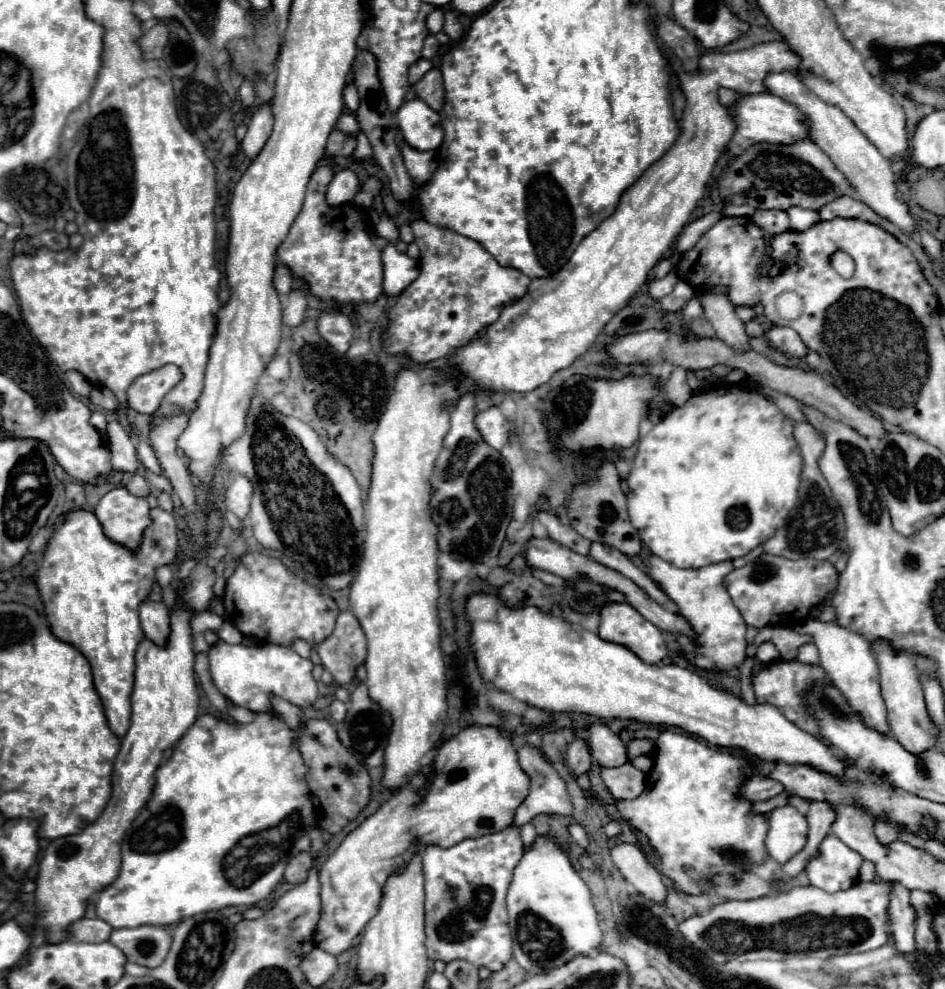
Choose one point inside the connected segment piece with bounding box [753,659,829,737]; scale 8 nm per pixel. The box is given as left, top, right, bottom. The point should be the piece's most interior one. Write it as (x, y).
(780, 683)

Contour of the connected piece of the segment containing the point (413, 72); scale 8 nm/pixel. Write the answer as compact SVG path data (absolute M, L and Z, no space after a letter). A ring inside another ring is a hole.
M427 59L415 61L415 65L411 65L411 69L409 69L409 83L415 85L431 67L433 67L433 65L431 65L431 61L427 61Z

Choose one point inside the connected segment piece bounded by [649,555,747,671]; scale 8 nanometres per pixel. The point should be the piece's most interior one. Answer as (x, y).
(699, 594)

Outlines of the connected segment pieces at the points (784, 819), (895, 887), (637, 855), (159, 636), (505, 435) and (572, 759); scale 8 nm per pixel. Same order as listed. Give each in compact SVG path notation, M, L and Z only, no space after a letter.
M785 805L769 813L767 851L779 863L787 863L803 849L807 841L807 819L793 807Z
M899 883L891 885L889 893L889 929L893 943L899 953L913 957L915 955L915 909L909 903L909 889Z
M617 843L611 849L611 859L621 875L639 891L639 895L663 905L667 897L667 887L657 873L657 869L645 859L639 847L629 843Z
M145 599L139 605L139 617L145 637L149 637L157 645L163 645L169 637L169 609L165 607L165 603Z
M489 407L487 411L477 413L475 425L481 431L483 439L495 449L501 449L509 441L513 429L513 423L499 411L499 407Z
M575 739L575 741L569 743L569 747L567 747L567 765L571 767L571 771L575 775L581 775L581 773L589 771L591 753L589 753L589 747L583 739Z

